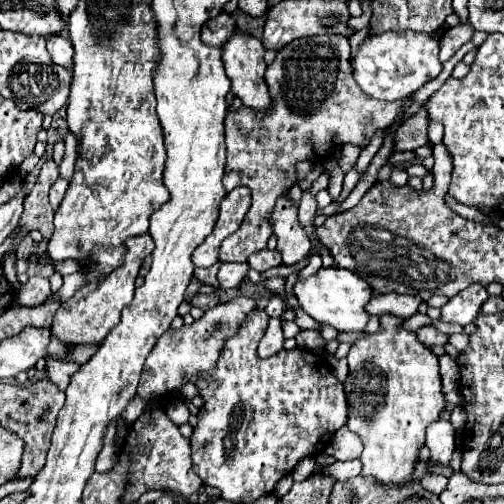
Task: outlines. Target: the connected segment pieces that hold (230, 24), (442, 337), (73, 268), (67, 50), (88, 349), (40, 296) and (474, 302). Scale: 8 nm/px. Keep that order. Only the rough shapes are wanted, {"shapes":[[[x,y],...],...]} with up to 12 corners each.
{"shapes":[[[222,12],[202,26],[202,42],[224,46],[236,34],[234,16]],[[432,326],[418,330],[424,346],[444,346],[448,336]],[[74,260],[54,262],[54,270],[62,276],[78,272],[82,266]],[[64,36],[48,38],[54,64],[72,68],[74,48]],[[98,346],[72,348],[72,360],[84,364]],[[42,276],[18,290],[20,306],[40,306],[48,298],[48,280]],[[480,284],[442,306],[442,320],[472,324],[490,294]]]}

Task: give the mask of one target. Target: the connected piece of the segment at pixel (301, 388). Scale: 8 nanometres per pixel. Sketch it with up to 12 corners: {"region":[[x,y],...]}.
{"region":[[250,312],[204,400],[194,472],[222,498],[270,494],[348,422],[322,354],[264,360]]}

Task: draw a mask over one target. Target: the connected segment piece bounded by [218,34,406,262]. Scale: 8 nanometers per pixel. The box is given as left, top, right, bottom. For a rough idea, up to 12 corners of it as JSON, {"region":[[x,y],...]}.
{"region":[[340,34],[266,70],[272,106],[226,116],[224,186],[252,206],[222,242],[246,262],[300,160],[364,148],[406,100],[364,94]]}

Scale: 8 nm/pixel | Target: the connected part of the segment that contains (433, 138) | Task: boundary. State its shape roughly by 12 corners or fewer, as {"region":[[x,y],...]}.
{"region":[[440,122],[428,124],[430,144],[442,142],[444,126]]}

